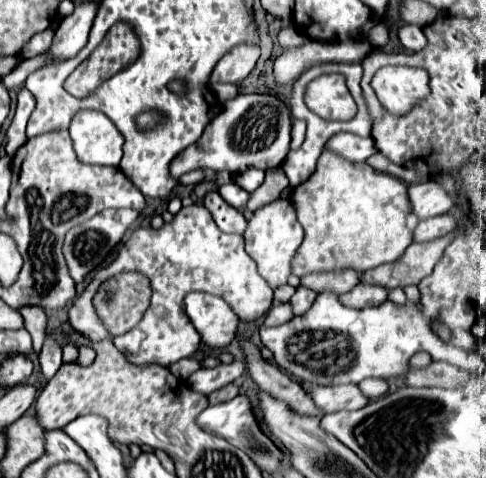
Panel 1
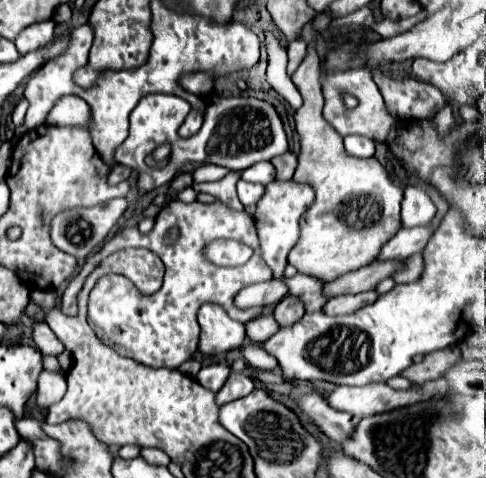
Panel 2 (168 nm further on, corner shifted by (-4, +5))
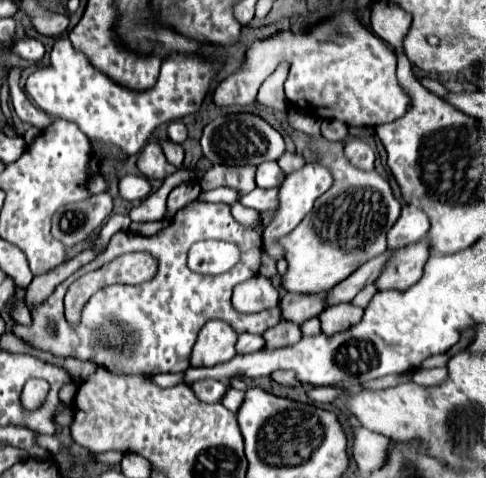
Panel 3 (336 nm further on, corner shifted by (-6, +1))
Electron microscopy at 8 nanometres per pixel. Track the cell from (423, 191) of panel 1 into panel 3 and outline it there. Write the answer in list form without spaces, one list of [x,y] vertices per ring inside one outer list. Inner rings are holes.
[[[406,204],[402,208],[400,218],[388,232],[388,248],[396,250],[396,248],[402,248],[406,244],[420,240],[428,234],[428,228],[430,228],[428,216],[424,212],[420,212],[420,208]]]

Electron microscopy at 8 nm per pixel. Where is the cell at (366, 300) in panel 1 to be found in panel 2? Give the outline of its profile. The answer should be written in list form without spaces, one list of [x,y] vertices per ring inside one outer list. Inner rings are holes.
[[[374,290],[370,292],[360,292],[360,294],[346,294],[346,296],[336,296],[330,298],[324,304],[324,314],[328,316],[342,316],[342,314],[352,314],[360,308],[364,308],[366,304],[372,304],[378,298],[378,294]]]

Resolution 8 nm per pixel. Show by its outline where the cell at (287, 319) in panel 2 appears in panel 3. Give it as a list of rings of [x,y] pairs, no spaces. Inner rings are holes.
[[[280,320],[274,328],[264,332],[264,338],[266,338],[266,348],[290,346],[290,344],[296,344],[302,338],[302,328],[296,322]]]

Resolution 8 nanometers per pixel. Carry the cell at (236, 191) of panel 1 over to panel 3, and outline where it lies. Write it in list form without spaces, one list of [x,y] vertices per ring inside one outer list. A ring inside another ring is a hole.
[[[254,188],[252,192],[248,192],[246,196],[240,198],[240,204],[254,208],[258,212],[266,212],[266,210],[276,210],[278,204],[278,188]]]

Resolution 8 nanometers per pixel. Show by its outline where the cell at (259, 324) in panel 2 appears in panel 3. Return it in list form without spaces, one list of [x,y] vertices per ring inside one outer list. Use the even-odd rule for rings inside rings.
[[[250,332],[240,334],[238,344],[236,344],[238,354],[256,352],[256,350],[260,350],[260,348],[264,348],[264,336],[262,336],[262,334],[250,334]]]

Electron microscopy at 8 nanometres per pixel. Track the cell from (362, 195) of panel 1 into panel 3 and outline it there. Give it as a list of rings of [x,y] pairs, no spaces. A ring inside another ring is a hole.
[[[308,136],[308,148],[316,154],[318,164],[324,164],[332,172],[334,184],[316,200],[312,212],[280,240],[288,262],[282,286],[288,292],[298,294],[332,290],[364,264],[364,260],[386,252],[386,232],[400,216],[400,202],[394,198],[388,180],[384,180],[376,170],[364,172],[350,164],[344,156],[342,142]]]

